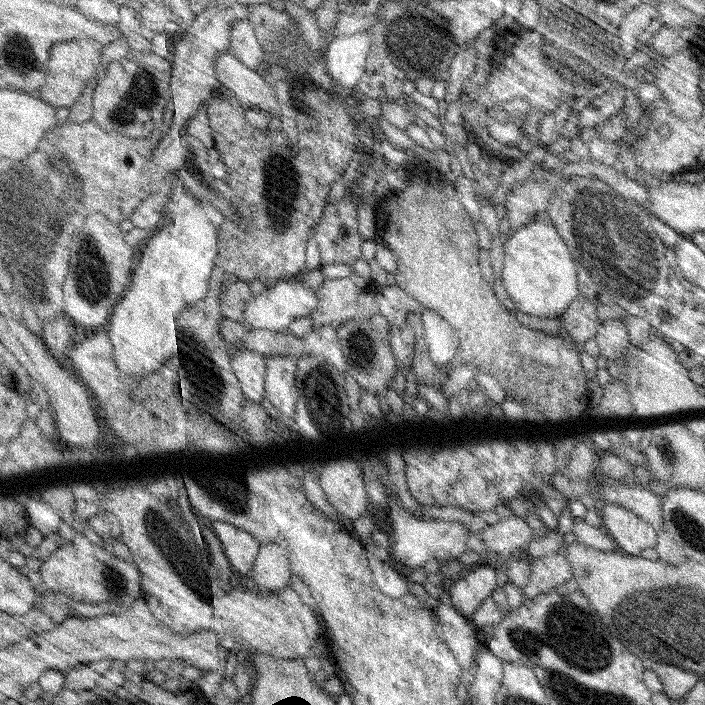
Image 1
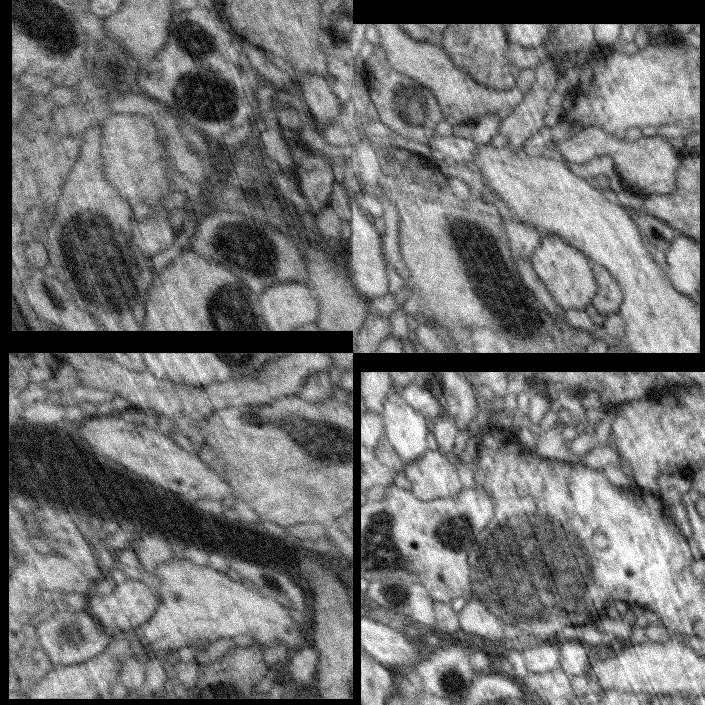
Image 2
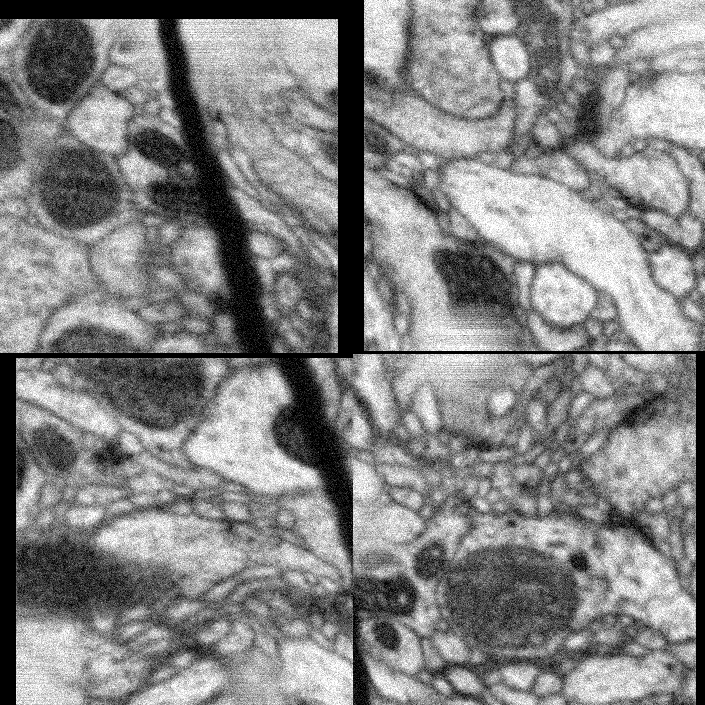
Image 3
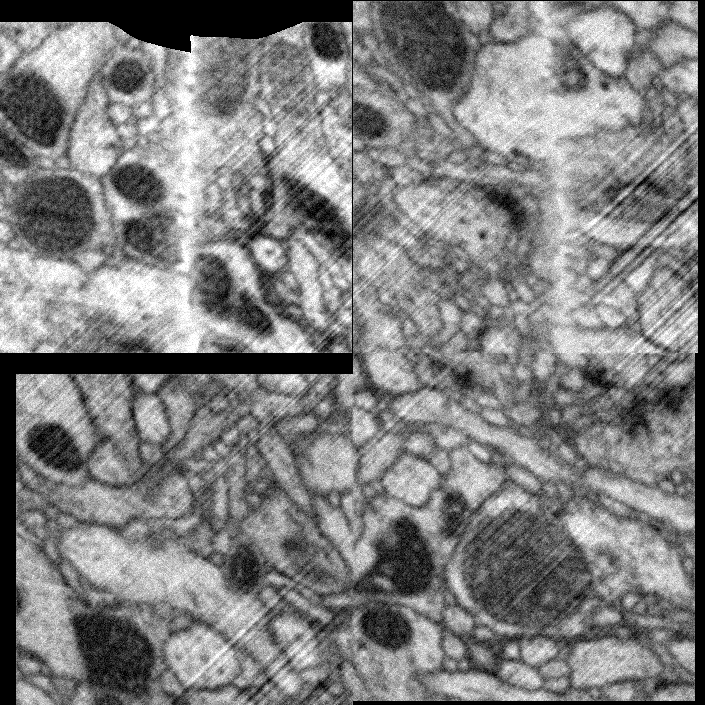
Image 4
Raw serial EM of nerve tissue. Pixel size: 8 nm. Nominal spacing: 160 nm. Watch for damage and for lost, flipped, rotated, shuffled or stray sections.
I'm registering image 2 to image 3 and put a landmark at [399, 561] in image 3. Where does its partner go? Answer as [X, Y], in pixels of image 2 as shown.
[428, 522]

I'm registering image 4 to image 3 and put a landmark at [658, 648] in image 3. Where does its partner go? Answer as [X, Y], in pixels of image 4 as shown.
[666, 627]

